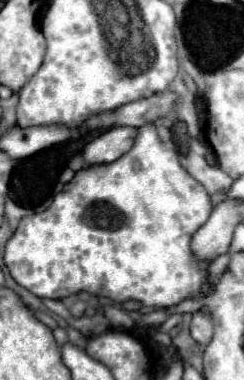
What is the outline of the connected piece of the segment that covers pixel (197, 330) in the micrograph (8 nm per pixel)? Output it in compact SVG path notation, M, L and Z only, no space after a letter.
M194 312L192 322L190 322L190 334L192 334L192 338L196 342L200 342L200 344L206 346L212 340L212 334L214 334L212 320L204 312Z

